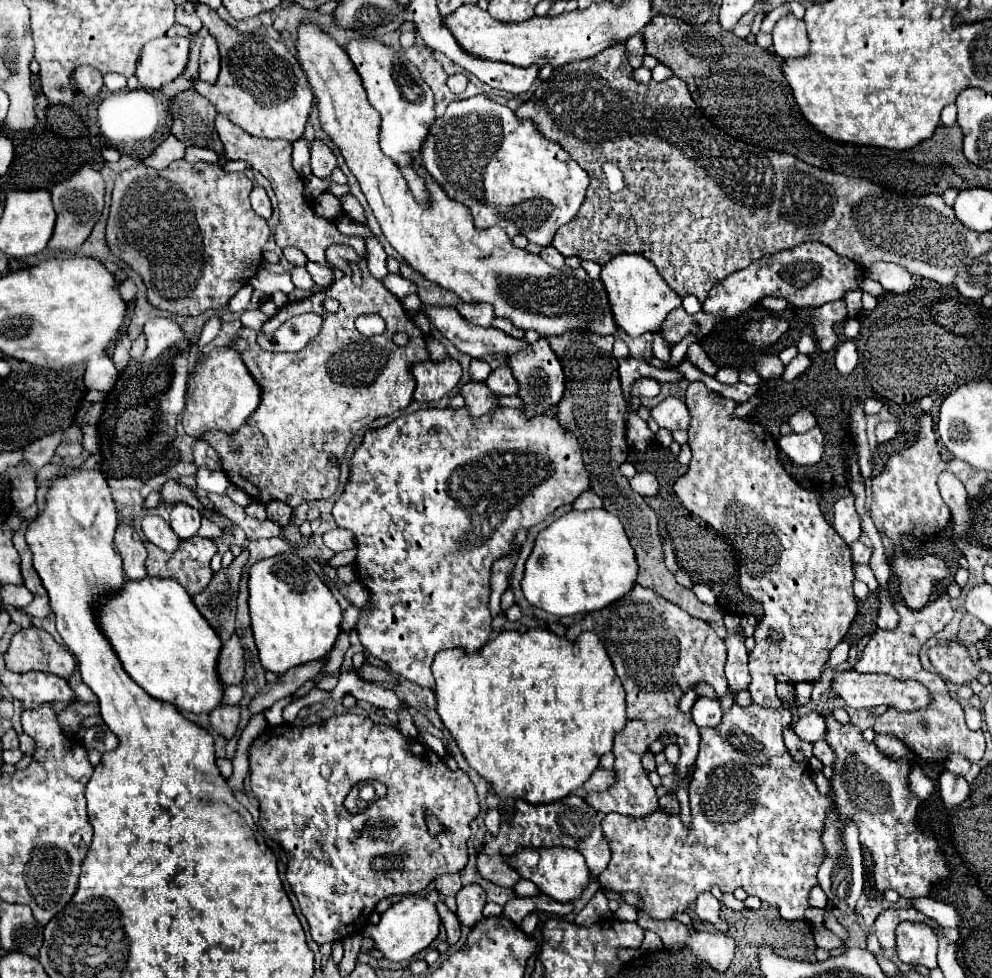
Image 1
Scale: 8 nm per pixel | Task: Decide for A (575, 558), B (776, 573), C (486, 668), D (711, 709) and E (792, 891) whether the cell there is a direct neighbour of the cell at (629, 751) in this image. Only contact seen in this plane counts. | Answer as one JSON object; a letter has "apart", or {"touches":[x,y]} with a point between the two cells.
{"A":{"touches":[613,601]},"B":{"touches":[750,695]},"C":{"touches":[614,671]},"D":{"touches":[693,721]},"E":{"touches":[631,815]}}

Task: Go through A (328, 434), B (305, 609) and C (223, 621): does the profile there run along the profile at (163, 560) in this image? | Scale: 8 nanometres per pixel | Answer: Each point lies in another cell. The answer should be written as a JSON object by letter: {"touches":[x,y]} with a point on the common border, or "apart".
{"A":"apart","B":"apart","C":{"touches":[205,587]}}

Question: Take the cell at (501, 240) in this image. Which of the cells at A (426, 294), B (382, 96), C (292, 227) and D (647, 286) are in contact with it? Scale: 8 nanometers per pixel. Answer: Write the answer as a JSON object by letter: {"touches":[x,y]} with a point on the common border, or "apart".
{"A":{"touches":[435,282]},"B":{"touches":[379,141]},"C":"apart","D":{"touches":[609,303]}}

